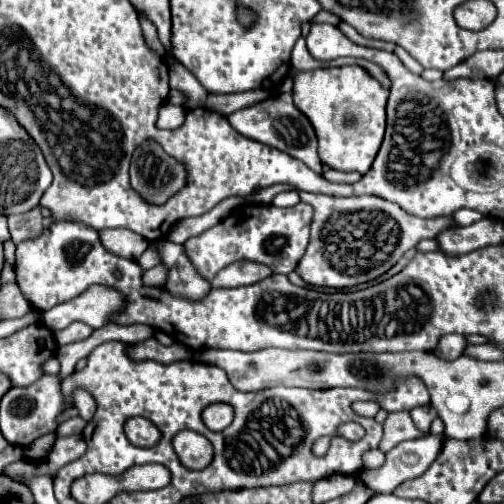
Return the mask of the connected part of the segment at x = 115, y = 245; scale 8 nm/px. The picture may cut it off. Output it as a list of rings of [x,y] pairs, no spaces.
[[[103,229],[101,231],[101,241],[105,249],[119,257],[127,259],[139,259],[141,253],[147,249],[147,239],[141,235],[129,231],[129,229]]]

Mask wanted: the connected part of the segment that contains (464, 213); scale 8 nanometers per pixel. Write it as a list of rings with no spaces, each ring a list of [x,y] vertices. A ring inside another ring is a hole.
[[[459,209],[455,215],[451,215],[451,219],[457,227],[465,227],[465,225],[471,225],[471,223],[483,219],[483,215],[473,211],[473,209]]]

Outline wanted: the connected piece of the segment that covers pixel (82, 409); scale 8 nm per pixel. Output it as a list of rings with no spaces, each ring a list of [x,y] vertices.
[[[75,389],[73,391],[73,403],[75,403],[75,407],[79,409],[79,415],[85,421],[89,421],[93,417],[97,403],[95,403],[95,399],[91,397],[91,393],[87,389]]]

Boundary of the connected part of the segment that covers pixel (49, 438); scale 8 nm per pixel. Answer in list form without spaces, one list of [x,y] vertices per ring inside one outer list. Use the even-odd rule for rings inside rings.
[[[43,435],[43,437],[39,437],[35,443],[31,443],[25,449],[25,457],[27,459],[41,459],[41,457],[45,457],[47,451],[53,447],[53,441],[55,441],[55,435]]]

